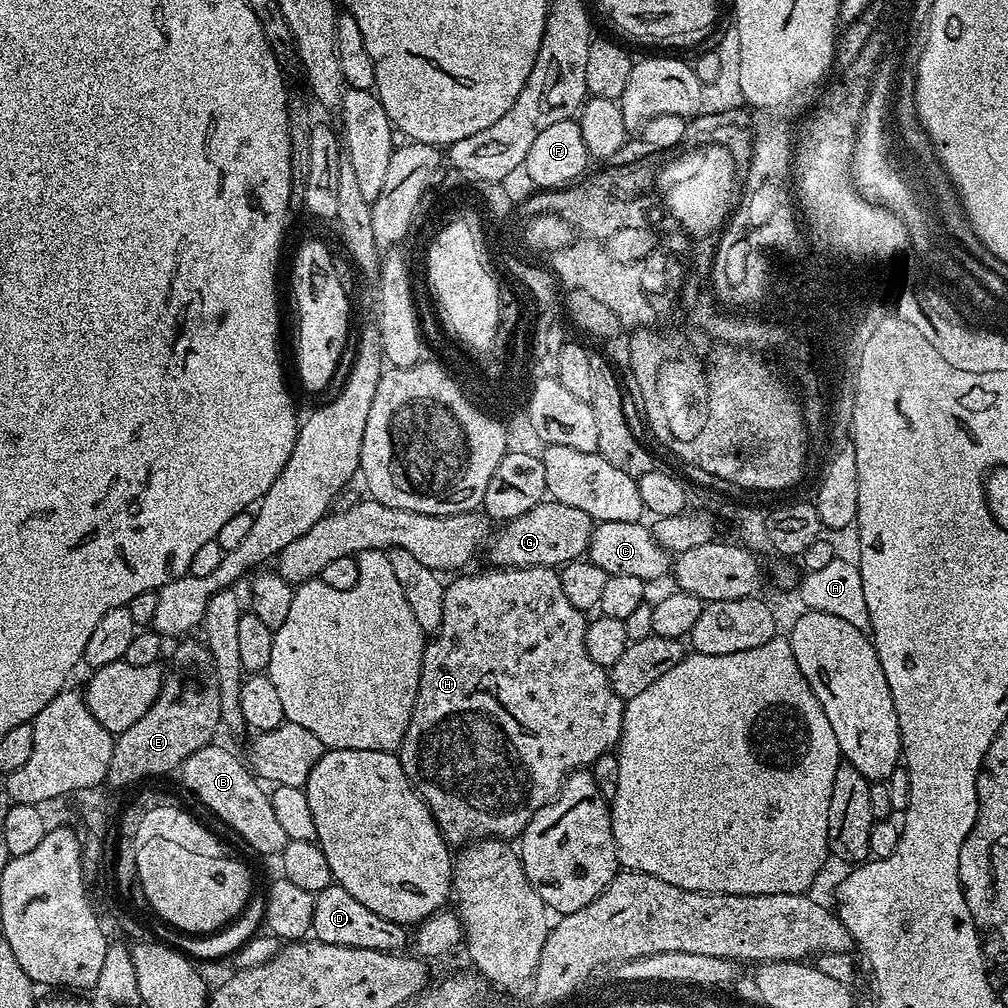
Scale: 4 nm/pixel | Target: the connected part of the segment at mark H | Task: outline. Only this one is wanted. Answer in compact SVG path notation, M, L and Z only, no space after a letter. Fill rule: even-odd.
M542 566L493 567L491 571L472 572L469 576L457 575L452 578L457 580L447 581L442 606L442 626L425 643L416 705L412 711L410 726L406 726L406 734L398 749L402 770L406 770L406 778L410 778L416 793L427 802L432 817L435 818L440 833L444 835L444 840L449 846L467 846L489 838L519 837L530 822L530 818L534 818L534 814L538 814L542 806L546 806L560 793L560 787L564 785L564 780L571 772L587 769L602 754L612 752L619 745L622 734L622 718L626 702L612 688L609 669L598 666L598 662L594 662L594 658L588 656L586 652L588 620L585 613L580 612L578 606L570 602L570 598L566 598L559 571Z

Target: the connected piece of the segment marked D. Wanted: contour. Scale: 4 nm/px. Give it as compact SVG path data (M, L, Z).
M335 882L326 890L316 893L311 935L334 946L350 946L379 952L400 952L410 944L410 932L405 925L390 922L374 914L374 910L366 910L366 906L362 906L362 902L354 898L354 894L350 894L341 884Z

